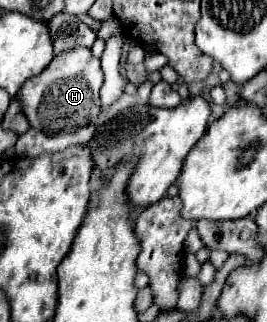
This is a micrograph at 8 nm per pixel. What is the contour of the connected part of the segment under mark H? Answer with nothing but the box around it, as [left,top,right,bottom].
[18,47,104,135]

